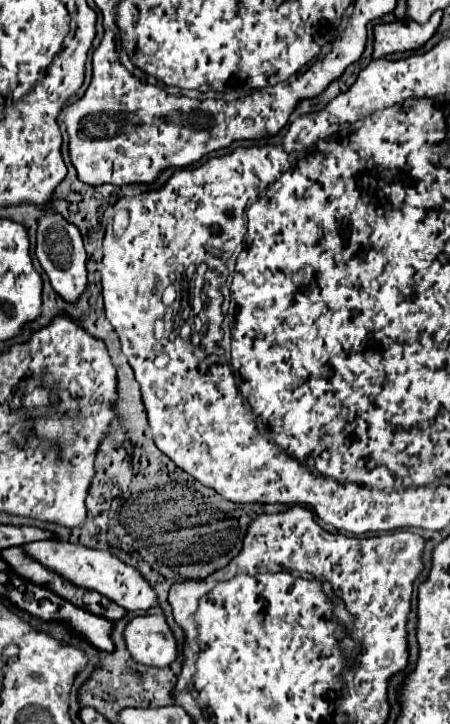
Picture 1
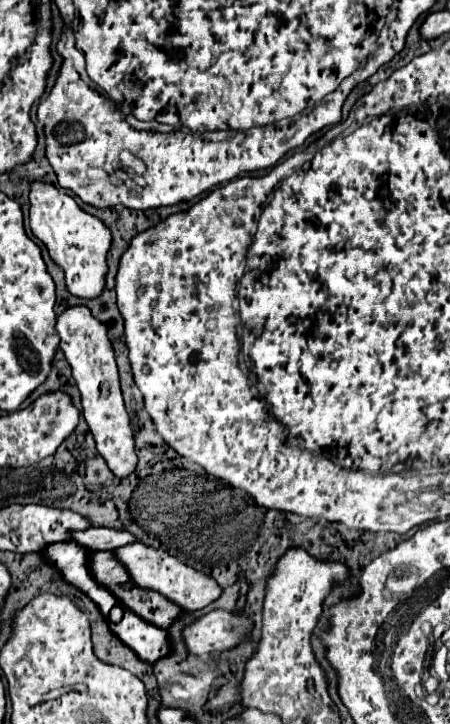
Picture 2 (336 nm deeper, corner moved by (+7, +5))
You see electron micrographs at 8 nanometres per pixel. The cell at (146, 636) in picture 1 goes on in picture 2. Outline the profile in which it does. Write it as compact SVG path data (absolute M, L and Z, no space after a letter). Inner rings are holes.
M216 610L184 626L182 636L188 654L206 656L210 652L222 652L234 648L250 630L250 620Z

